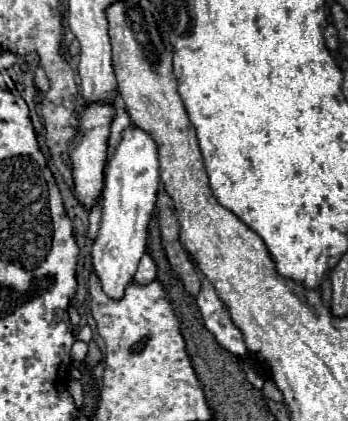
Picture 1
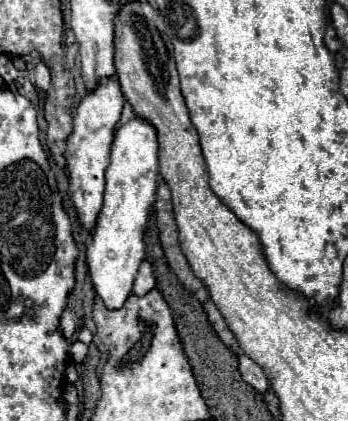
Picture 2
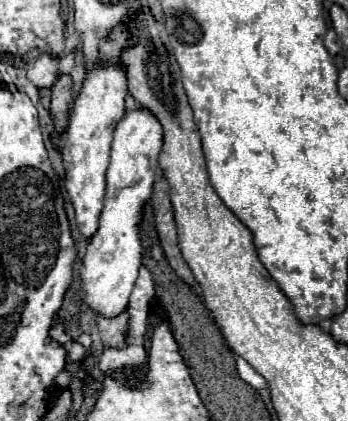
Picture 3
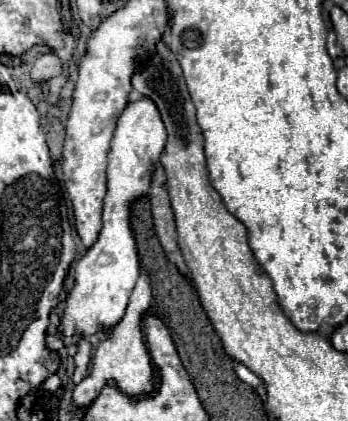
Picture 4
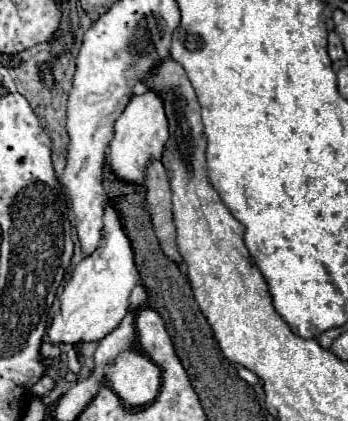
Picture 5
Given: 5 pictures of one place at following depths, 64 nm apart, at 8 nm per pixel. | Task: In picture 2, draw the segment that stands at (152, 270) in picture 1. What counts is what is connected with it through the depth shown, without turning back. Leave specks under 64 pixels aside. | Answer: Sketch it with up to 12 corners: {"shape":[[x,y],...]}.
{"shape":[[148,260],[140,264],[134,294],[154,288],[154,272]]}

